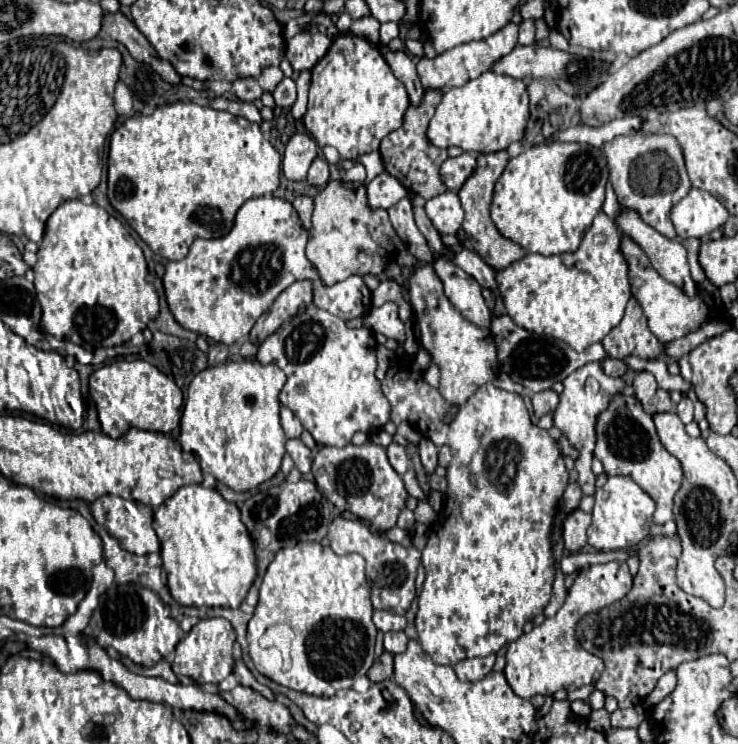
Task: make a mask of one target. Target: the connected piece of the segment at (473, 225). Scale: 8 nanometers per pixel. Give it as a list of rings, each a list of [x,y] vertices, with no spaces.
[[[500,150],[500,152],[494,152],[494,154],[482,154],[482,156],[478,156],[478,166],[476,166],[474,174],[466,180],[466,184],[464,184],[464,186],[460,188],[460,192],[458,192],[458,196],[460,196],[460,200],[462,200],[464,214],[466,214],[466,216],[464,216],[464,222],[462,222],[462,230],[466,232],[466,240],[468,240],[468,244],[472,246],[472,250],[474,250],[492,270],[496,270],[496,272],[502,272],[504,268],[508,268],[508,264],[512,264],[512,262],[520,260],[520,256],[524,256],[524,250],[522,250],[516,242],[504,238],[504,236],[496,230],[496,226],[494,226],[494,222],[492,222],[492,218],[490,218],[490,202],[492,202],[494,186],[496,186],[496,180],[502,176],[506,164],[508,164],[508,154],[506,154],[506,150]]]

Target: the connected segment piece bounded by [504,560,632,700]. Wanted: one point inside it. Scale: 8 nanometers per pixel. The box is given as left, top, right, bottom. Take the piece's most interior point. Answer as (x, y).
(549, 658)

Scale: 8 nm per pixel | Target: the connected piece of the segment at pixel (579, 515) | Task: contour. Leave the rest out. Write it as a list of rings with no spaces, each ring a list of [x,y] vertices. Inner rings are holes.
[[[580,508],[566,516],[562,524],[562,536],[568,552],[578,552],[586,544],[586,530],[590,526],[590,520],[592,516],[588,512],[582,512]]]

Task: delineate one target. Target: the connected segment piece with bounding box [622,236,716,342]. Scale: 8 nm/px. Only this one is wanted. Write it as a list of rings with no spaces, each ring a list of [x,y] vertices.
[[[622,238],[622,254],[628,262],[630,268],[630,284],[632,284],[632,296],[638,300],[638,304],[642,306],[646,318],[648,318],[648,328],[650,332],[660,340],[660,342],[670,342],[670,340],[678,340],[684,338],[690,332],[696,332],[698,328],[702,328],[712,316],[716,318],[714,310],[696,294],[694,298],[690,298],[682,288],[678,288],[676,284],[664,280],[650,264],[648,256],[644,254],[644,250],[630,238]]]

